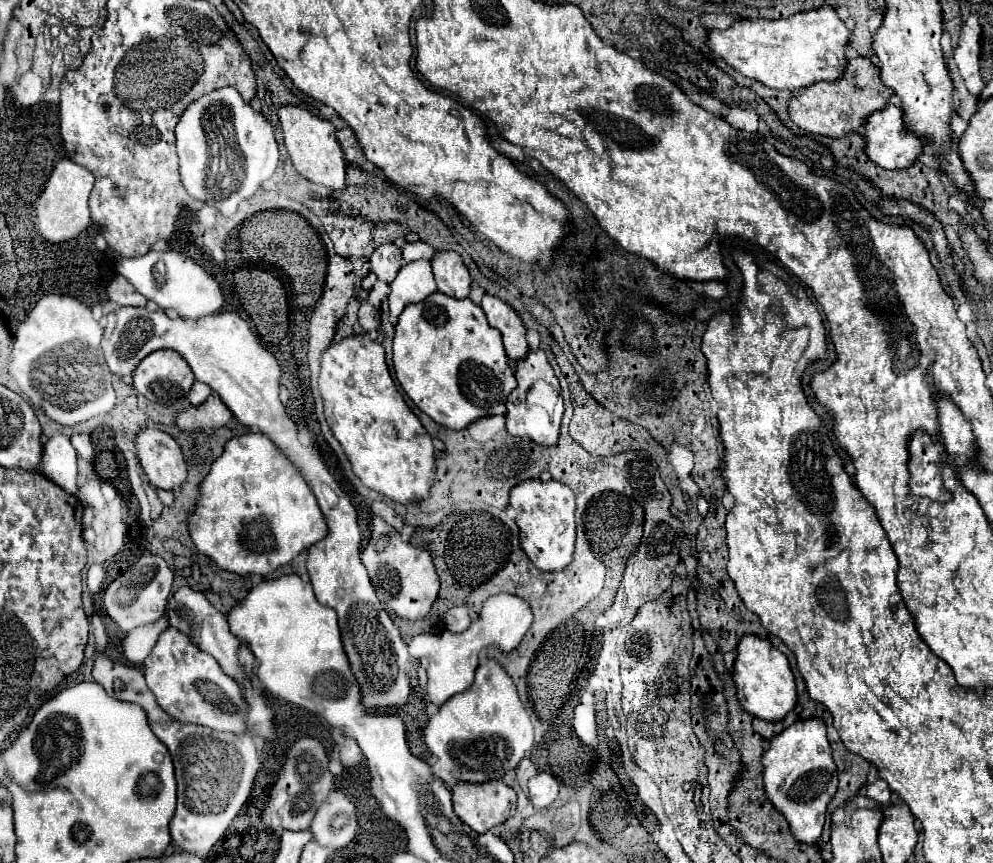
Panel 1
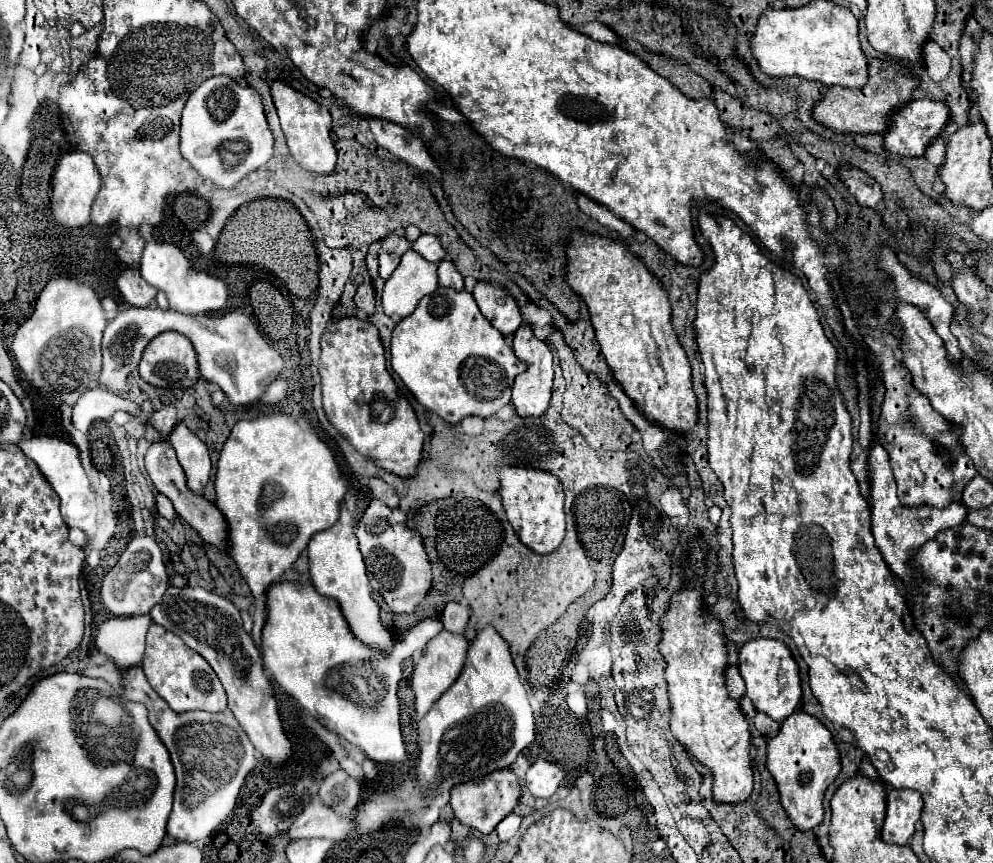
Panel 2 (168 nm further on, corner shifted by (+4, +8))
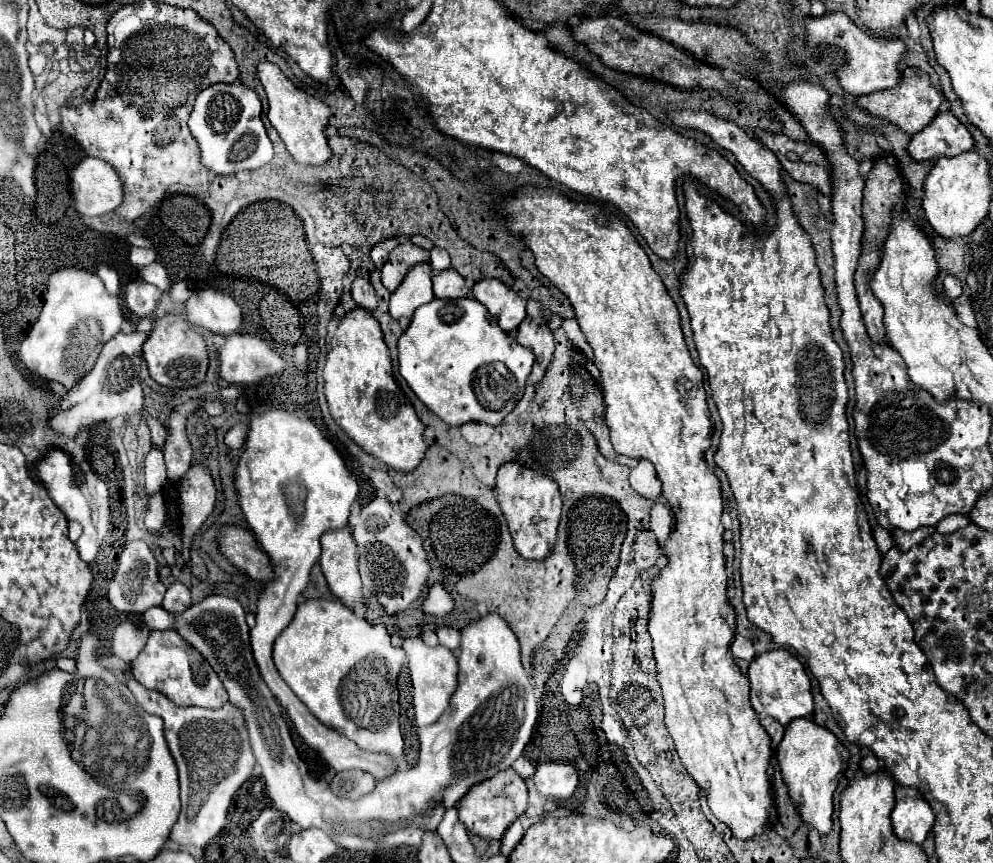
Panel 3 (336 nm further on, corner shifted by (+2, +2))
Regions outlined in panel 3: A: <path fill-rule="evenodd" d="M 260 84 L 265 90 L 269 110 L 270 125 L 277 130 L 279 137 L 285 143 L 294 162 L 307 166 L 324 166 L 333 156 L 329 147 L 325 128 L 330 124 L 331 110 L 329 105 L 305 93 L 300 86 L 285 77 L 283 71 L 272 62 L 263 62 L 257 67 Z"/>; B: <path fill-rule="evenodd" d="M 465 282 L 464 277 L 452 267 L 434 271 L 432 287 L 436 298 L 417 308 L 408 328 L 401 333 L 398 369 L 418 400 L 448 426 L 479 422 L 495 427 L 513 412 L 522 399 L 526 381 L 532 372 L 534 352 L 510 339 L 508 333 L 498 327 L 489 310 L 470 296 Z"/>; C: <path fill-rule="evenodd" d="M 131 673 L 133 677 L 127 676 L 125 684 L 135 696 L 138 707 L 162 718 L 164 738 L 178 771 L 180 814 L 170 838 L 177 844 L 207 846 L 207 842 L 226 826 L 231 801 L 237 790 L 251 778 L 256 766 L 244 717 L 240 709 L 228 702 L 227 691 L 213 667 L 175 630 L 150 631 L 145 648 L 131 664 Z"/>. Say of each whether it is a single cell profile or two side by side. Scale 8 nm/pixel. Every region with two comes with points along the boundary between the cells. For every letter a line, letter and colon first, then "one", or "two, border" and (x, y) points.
A: one
B: two, border (469, 296), (452, 297), (436, 297)
C: two, border (133, 677), (143, 686), (158, 691), (177, 705), (215, 709), (221, 707), (227, 700)

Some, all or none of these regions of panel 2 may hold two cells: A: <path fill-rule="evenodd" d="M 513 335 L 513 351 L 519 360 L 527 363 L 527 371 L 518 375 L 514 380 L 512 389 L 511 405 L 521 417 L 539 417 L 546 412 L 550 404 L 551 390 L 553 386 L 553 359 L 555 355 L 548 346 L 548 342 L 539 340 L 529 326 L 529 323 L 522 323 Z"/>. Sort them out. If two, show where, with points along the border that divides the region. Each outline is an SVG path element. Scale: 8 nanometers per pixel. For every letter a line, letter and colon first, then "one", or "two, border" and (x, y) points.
A: one

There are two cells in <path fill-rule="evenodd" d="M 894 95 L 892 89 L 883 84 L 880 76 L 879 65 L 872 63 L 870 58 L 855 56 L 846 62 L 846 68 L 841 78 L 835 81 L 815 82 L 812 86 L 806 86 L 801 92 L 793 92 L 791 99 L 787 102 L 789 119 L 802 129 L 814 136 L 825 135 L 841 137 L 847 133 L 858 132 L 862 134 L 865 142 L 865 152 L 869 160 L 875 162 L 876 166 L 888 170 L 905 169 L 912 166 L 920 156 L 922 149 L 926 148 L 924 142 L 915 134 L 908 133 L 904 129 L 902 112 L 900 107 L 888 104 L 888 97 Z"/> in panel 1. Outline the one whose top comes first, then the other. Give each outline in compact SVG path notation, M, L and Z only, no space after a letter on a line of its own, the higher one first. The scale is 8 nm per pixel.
M855 56L847 60L841 78L830 82L815 82L801 92L793 92L787 102L787 110L789 119L799 126L802 132L814 136L822 134L841 137L847 133L860 133L866 118L876 110L882 110L890 95L894 95L894 92L883 84L879 65L875 66L870 58Z
M887 103L882 110L871 113L863 124L861 134L865 142L864 150L876 166L888 170L905 169L912 166L918 160L922 149L926 148L920 138L904 129L902 112L900 107Z

